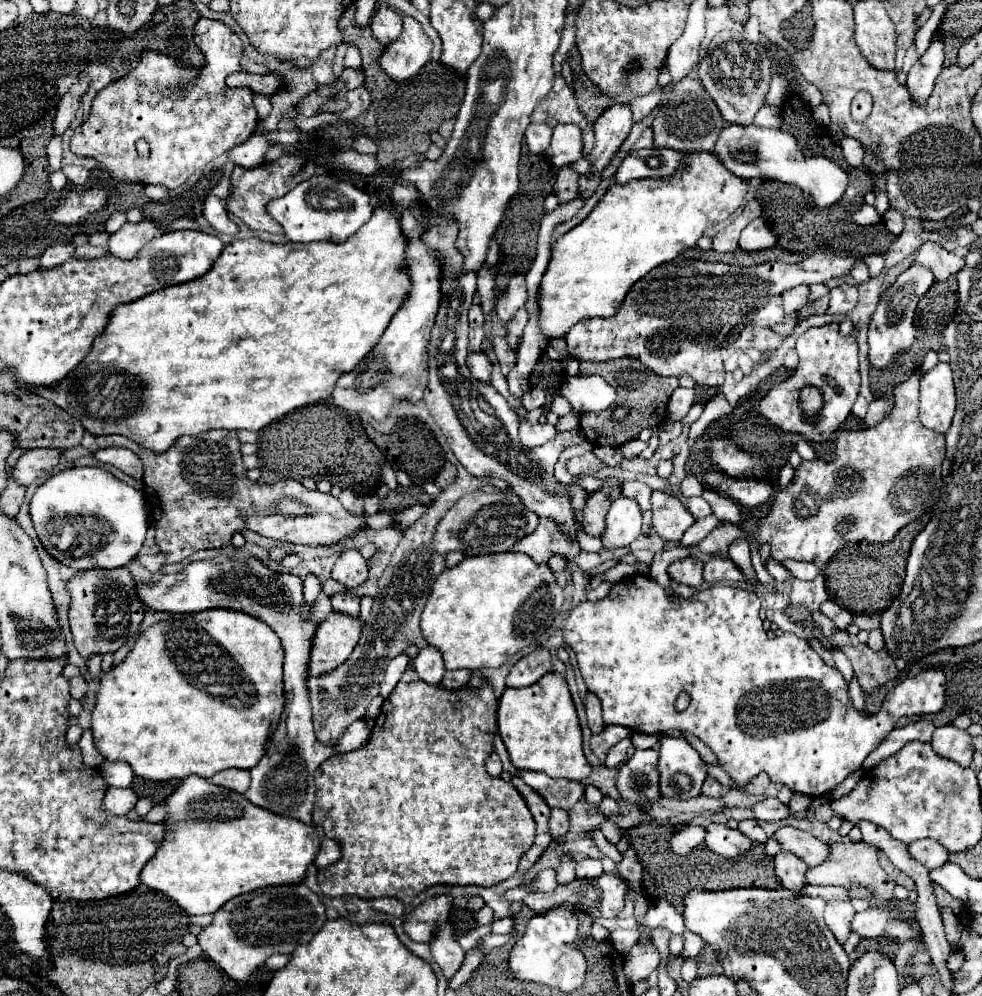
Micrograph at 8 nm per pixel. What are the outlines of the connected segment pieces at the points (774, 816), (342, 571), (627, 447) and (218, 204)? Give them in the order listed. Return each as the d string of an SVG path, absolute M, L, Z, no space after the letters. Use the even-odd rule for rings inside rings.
M764 798L764 800L756 802L752 806L752 812L754 812L756 820L764 820L764 822L778 822L778 820L792 816L788 806L782 804L778 798Z
M358 550L342 552L332 568L332 578L346 584L348 588L358 588L368 580L368 562Z
M630 440L624 446L620 446L620 452L622 452L624 458L628 458L628 454L630 456L638 456L644 448L646 448L646 442L642 442L642 440Z
M208 194L208 198L206 198L204 218L210 222L210 226L214 226L224 236L236 236L238 234L238 226L228 218L226 200L222 200L214 194Z

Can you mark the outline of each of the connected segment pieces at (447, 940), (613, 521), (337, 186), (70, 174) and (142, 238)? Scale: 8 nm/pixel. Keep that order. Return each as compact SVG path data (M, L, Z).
M440 894L440 896L430 896L426 898L420 906L416 906L406 918L404 918L404 932L414 940L414 942L424 942L430 946L434 962L442 968L444 976L450 980L456 970L462 966L465 953L462 952L458 944L458 938L464 934L456 930L450 922L450 912L452 912L452 896Z
M616 498L606 514L606 528L602 532L604 550L630 548L630 544L640 536L642 512L638 504L630 498Z
M320 174L298 184L286 196L268 202L266 212L282 226L286 238L290 238L292 242L344 242L370 220L372 202L366 192L354 188L352 184L330 174Z
M62 166L62 172L64 176L68 178L68 182L76 184L76 186L82 186L86 180L88 180L88 170L82 168L82 166Z
M142 220L138 224L124 224L118 232L114 232L108 240L108 252L116 258L132 258L140 252L144 244L148 244L158 234L158 226L150 220Z

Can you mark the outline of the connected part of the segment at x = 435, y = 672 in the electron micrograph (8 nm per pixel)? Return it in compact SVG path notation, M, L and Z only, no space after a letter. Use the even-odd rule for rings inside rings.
M422 648L414 658L414 670L428 684L441 684L446 672L442 654L436 648Z

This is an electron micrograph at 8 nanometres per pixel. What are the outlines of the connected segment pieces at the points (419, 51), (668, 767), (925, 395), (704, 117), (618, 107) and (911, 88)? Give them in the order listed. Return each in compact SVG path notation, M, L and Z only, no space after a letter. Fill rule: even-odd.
M404 16L404 30L398 40L390 42L382 56L380 68L396 82L416 76L426 62L430 62L432 40L424 32L422 24L412 16Z
M660 736L660 792L664 798L690 800L700 794L706 766L700 754L684 740Z
M936 364L920 382L920 420L926 428L946 434L956 410L952 370L948 364Z
M682 78L672 94L668 96L668 102L660 108L652 130L654 130L654 146L656 148L674 148L674 150L714 150L714 144L724 128L722 114L718 112L714 100L710 100L710 94L698 80Z
M612 104L602 116L594 122L596 144L590 154L590 162L594 166L592 178L580 178L580 194L590 196L600 184L600 172L610 162L612 154L622 146L632 128L632 110L630 104Z
M934 38L926 54L912 66L912 70L906 76L908 78L906 88L918 106L924 106L926 100L930 98L936 78L942 72L942 64L944 64L944 44L938 38Z

